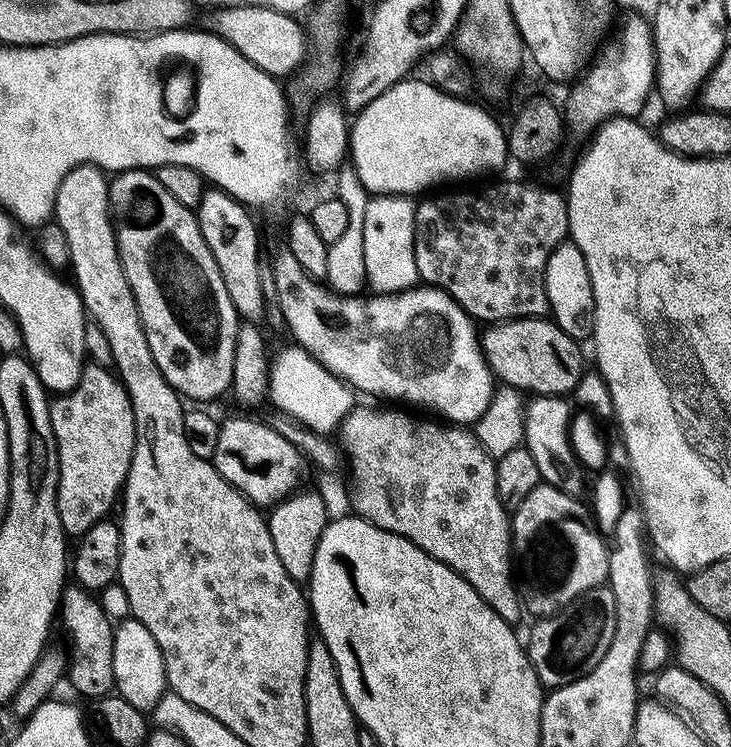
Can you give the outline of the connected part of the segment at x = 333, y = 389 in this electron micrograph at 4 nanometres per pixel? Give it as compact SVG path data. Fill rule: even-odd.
M297 344L280 353L271 361L269 399L284 413L302 422L314 432L332 433L345 415L356 406L356 394L344 381L318 363L304 348Z

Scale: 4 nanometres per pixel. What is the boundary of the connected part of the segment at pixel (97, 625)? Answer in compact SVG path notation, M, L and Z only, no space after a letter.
M68 586L65 587L63 596L60 597L60 607L58 609L59 619L64 619L64 628L68 631L69 638L72 639L72 656L70 652L70 663L66 668L66 680L72 683L74 691L81 692L84 696L92 696L91 698L107 696L115 689L114 624L113 621L108 621L103 606L96 599L97 597L86 588Z

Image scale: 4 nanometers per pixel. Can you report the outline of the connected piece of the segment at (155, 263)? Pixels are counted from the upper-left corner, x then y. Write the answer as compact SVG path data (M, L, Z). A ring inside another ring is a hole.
M131 168L125 172L115 173L110 180L110 200L115 207L117 204L120 208L128 208L128 221L122 226L119 225L116 234L116 245L120 255L120 265L126 274L126 282L130 282L130 290L136 299L140 325L144 327L144 337L150 346L150 354L154 358L158 370L177 394L184 398L189 396L192 402L208 402L204 400L212 400L215 396L222 395L223 392L227 393L232 387L232 375L234 374L238 317L234 302L230 302L230 294L226 290L226 282L222 282L222 274L218 270L218 262L214 258L210 246L206 246L206 238L202 238L202 230L200 229L197 213L193 209L182 206L182 202L178 202L178 198L174 198L174 194L170 194L170 190L166 190L166 186L162 186L162 182L158 182L151 171L143 168Z

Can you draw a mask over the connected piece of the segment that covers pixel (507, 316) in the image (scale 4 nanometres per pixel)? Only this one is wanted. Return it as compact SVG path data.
M508 180L505 184L488 184L485 188L468 188L465 192L437 191L437 196L428 194L424 201L416 204L416 233L414 234L414 258L416 259L417 277L425 285L440 288L452 299L463 312L468 313L473 321L497 322L524 317L543 317L549 311L546 298L546 286L544 285L544 271L546 262L552 251L559 244L565 243L568 236L568 202L563 195L560 196L552 188L539 188L536 184L519 184L516 180Z

